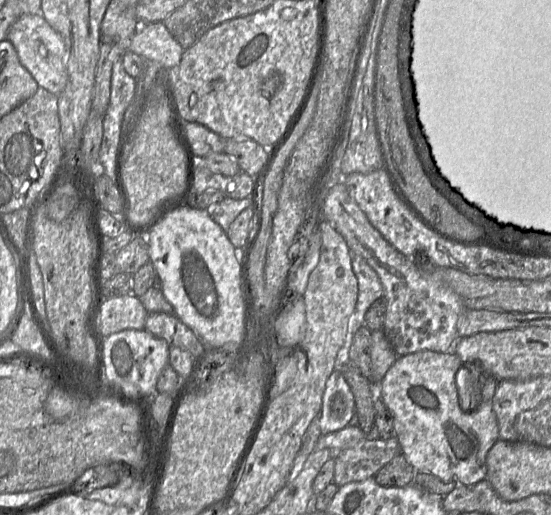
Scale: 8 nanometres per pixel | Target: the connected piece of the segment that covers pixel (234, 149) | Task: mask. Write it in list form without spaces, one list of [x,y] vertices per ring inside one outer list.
[[[225,139],[224,152],[234,158],[241,172],[259,175],[268,162],[267,147],[251,139]]]

